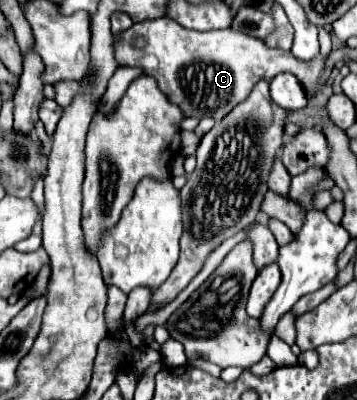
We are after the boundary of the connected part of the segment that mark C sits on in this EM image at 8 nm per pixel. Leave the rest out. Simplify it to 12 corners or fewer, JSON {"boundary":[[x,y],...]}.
{"boundary":[[169,16],[113,46],[187,116],[217,122],[259,78],[295,74],[313,98],[325,56],[299,62],[239,30]]}

